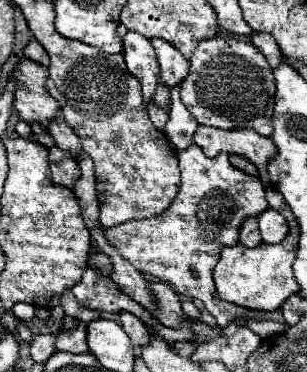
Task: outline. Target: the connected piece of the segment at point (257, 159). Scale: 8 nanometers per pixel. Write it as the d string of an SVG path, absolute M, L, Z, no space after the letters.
M199 125L195 131L195 143L209 157L215 157L219 151L245 155L247 159L251 159L251 163L257 165L263 187L267 189L271 185L269 175L267 175L267 159L271 159L271 155L275 155L275 145L269 137L263 137L253 129L225 131L225 129Z

